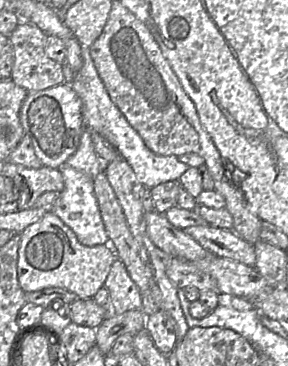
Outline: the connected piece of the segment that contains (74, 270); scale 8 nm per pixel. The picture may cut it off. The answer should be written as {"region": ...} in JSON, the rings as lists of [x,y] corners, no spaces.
{"region":[[[53,212],[27,226],[20,233],[17,274],[25,293],[61,287],[80,299],[93,298],[104,286],[110,267],[117,258],[110,244],[82,245],[75,233]]]}

